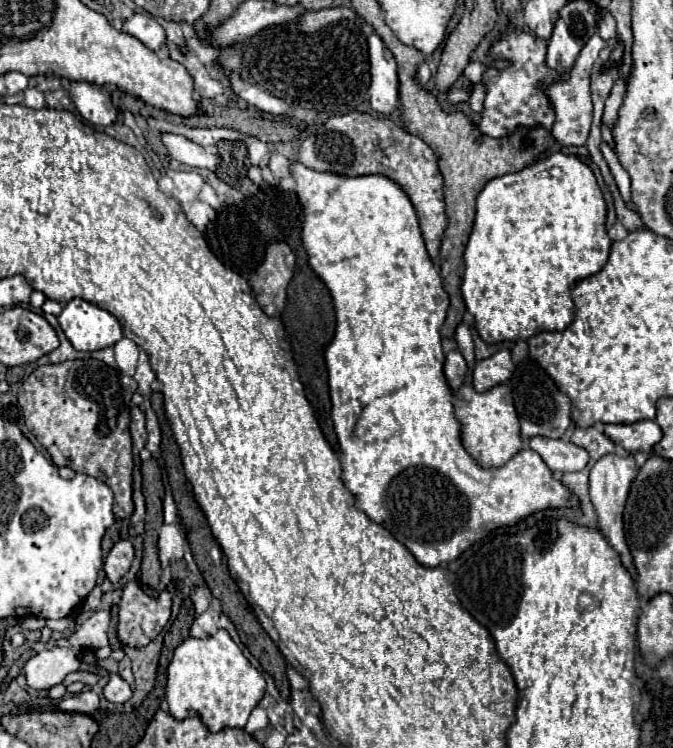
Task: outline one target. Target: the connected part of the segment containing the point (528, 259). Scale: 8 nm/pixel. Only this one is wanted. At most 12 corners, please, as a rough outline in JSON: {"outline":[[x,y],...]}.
{"outline":[[593,170],[487,182],[463,298],[487,344],[565,330],[609,260]]}

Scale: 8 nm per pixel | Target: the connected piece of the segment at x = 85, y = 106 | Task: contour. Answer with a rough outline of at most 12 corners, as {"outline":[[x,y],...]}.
{"outline":[[71,82],[71,98],[91,124],[117,118],[111,94],[97,84]]}

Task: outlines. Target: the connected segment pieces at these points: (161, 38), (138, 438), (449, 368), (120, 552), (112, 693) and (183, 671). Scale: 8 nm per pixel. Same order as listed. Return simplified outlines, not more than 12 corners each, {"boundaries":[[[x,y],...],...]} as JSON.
{"boundaries":[[[139,12],[123,22],[123,32],[151,50],[165,44],[159,22]],[[137,406],[131,408],[129,432],[133,438],[133,454],[147,442],[145,414]],[[451,350],[445,360],[445,376],[453,392],[467,374],[465,358]],[[119,540],[105,560],[105,574],[113,584],[129,572],[133,546]],[[109,674],[103,696],[125,704],[133,692],[119,674]],[[227,630],[187,638],[167,668],[175,720],[243,728],[265,678]]]}

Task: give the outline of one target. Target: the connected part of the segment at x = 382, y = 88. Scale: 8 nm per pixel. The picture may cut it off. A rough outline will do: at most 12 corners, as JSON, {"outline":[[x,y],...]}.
{"outline":[[369,36],[369,102],[389,116],[399,106],[397,66],[391,50]]}

